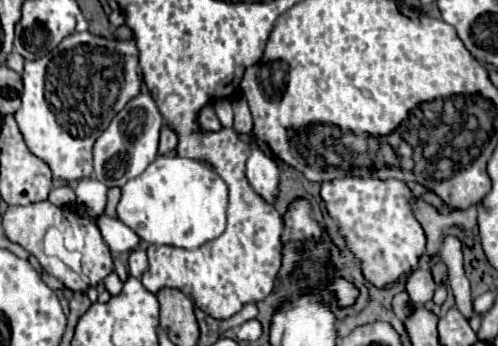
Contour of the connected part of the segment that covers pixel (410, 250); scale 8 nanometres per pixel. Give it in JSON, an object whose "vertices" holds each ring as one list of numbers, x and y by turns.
{"vertices":[[335,178,321,186,321,198,329,216,337,222,345,248,359,260,361,274,369,284,389,290,407,278,425,252,425,232,411,210,411,190,403,180,381,178]]}

